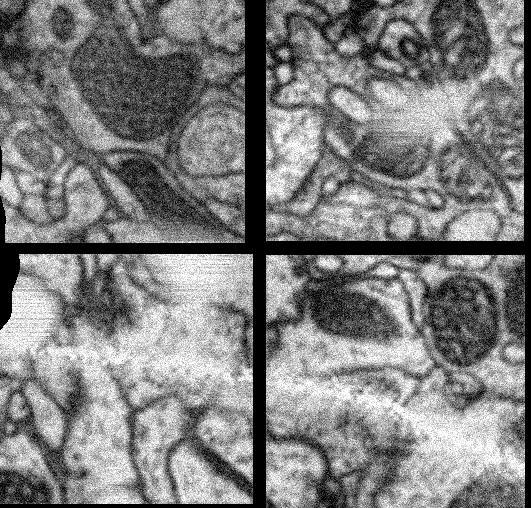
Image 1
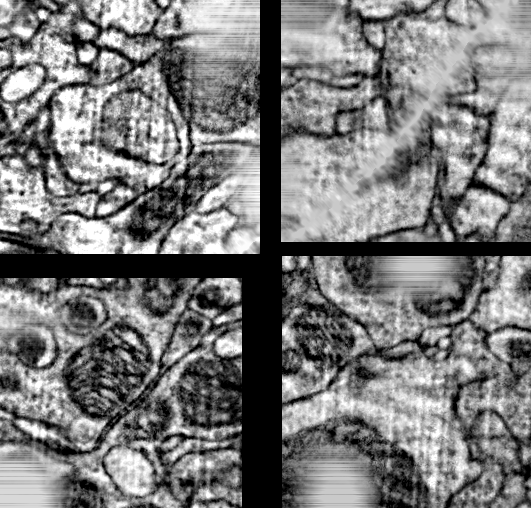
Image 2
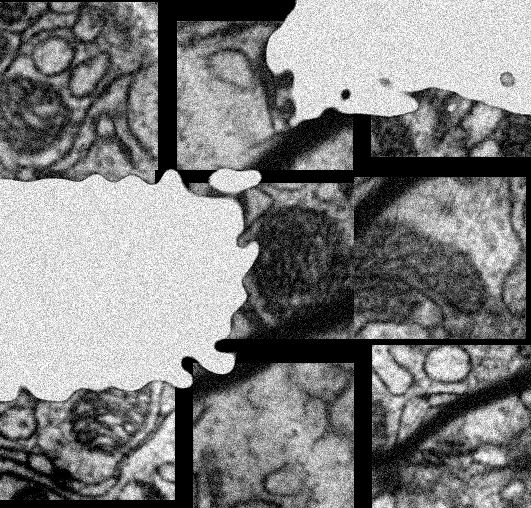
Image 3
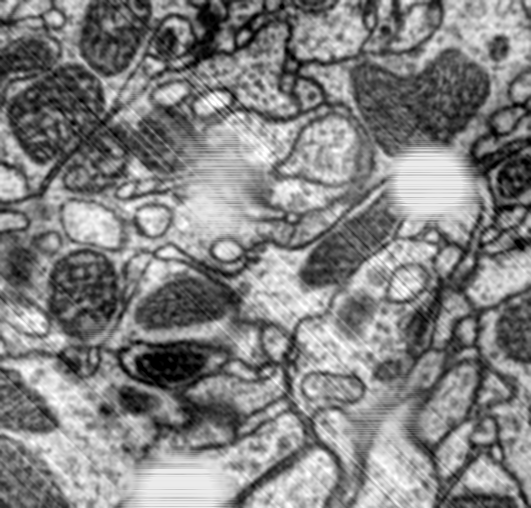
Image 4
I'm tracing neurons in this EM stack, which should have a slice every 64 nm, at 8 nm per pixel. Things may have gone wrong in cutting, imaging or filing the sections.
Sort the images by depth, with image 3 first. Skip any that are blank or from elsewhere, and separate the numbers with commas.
3, 2, 1, 4

